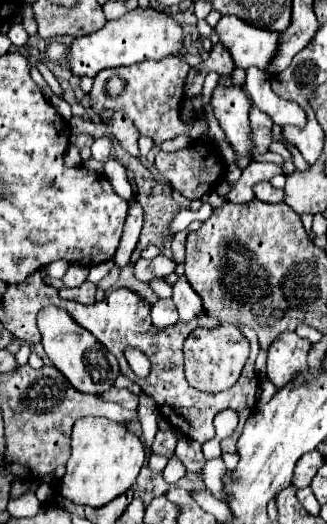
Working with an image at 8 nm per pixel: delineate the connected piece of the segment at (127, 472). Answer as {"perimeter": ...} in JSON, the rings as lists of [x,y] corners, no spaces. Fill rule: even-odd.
{"perimeter":[[[80,418],[72,430],[72,456],[66,464],[66,474],[60,484],[60,494],[76,504],[104,506],[134,486],[136,476],[144,466],[144,460],[146,460],[144,446],[140,438],[128,430],[128,426],[120,426],[120,422],[108,422],[108,418]]]}

